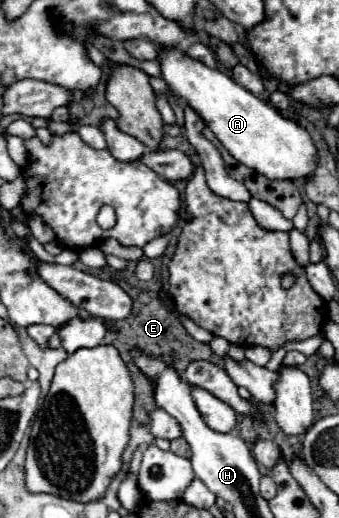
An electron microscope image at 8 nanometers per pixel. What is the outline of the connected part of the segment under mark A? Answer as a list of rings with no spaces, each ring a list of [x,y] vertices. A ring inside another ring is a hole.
[[[164,48],[162,78],[172,92],[188,102],[224,144],[224,148],[250,170],[266,176],[268,180],[310,180],[318,168],[318,148],[312,136],[294,120],[280,116],[280,112],[236,84],[222,70],[208,68],[198,60],[184,56],[178,48]]]

